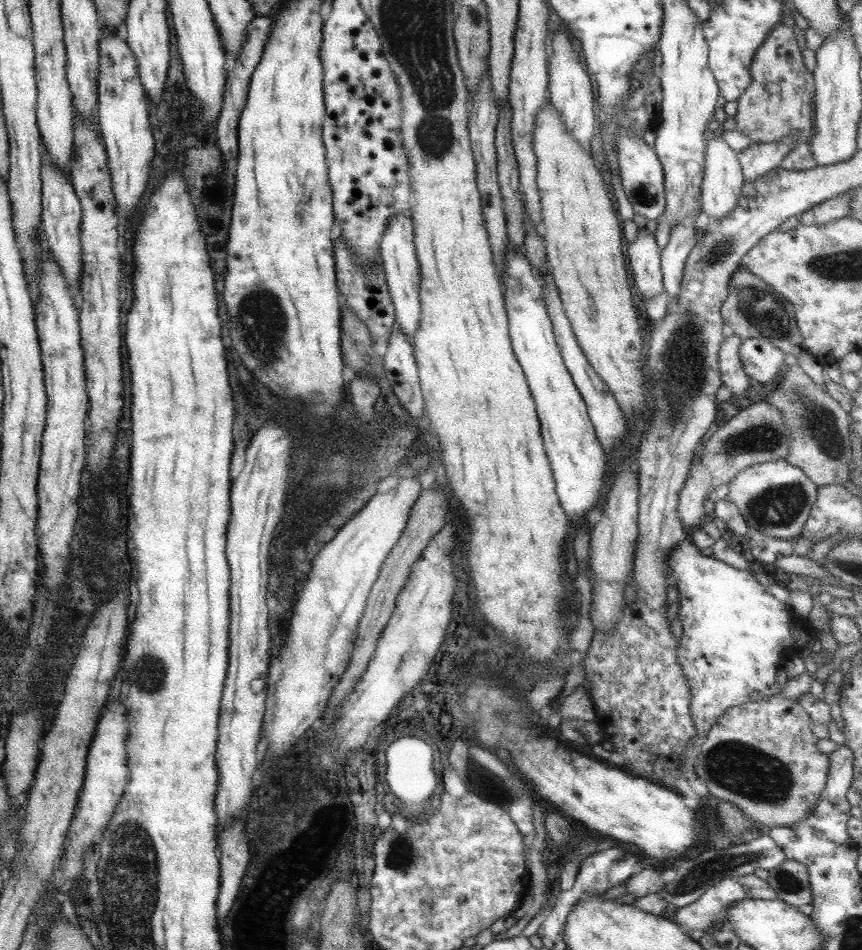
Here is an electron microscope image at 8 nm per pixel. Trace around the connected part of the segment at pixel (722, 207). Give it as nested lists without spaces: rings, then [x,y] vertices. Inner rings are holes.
[[[719,122],[720,128],[717,131],[713,131],[713,139],[707,142],[705,146],[703,180],[701,180],[701,184],[699,186],[701,201],[700,212],[705,212],[705,214],[707,214],[708,221],[710,223],[721,221],[724,217],[728,216],[733,206],[737,204],[737,200],[741,194],[740,188],[744,183],[744,178],[736,158],[736,153],[733,150],[730,150],[722,140],[722,133],[724,131],[721,128],[721,123],[722,122]]]

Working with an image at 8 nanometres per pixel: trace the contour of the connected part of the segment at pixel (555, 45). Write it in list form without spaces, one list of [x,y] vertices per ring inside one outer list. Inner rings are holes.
[[[555,31],[551,38],[552,55],[548,66],[547,98],[560,117],[563,126],[571,132],[572,138],[585,153],[589,153],[595,120],[595,114],[593,114],[595,96],[591,92],[591,76],[581,68],[577,54],[571,46],[570,38],[561,31]]]

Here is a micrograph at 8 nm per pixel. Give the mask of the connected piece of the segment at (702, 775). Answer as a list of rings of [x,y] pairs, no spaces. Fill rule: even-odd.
[[[772,695],[763,699],[756,700],[756,702],[747,702],[738,706],[729,708],[722,716],[719,716],[715,721],[715,724],[707,732],[707,736],[699,741],[700,750],[695,757],[693,770],[699,781],[702,781],[711,796],[715,798],[721,798],[721,800],[727,800],[727,802],[733,802],[733,806],[737,806],[745,816],[749,816],[754,824],[761,824],[761,826],[791,826],[795,822],[799,822],[800,819],[807,818],[807,812],[809,808],[815,804],[815,800],[819,798],[820,792],[825,786],[825,780],[827,780],[827,755],[821,754],[817,747],[815,747],[817,739],[815,735],[811,733],[811,720],[809,716],[800,708],[797,700],[789,700],[780,695]]]

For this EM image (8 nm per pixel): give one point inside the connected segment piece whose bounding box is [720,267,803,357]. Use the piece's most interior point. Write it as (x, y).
(752, 309)

